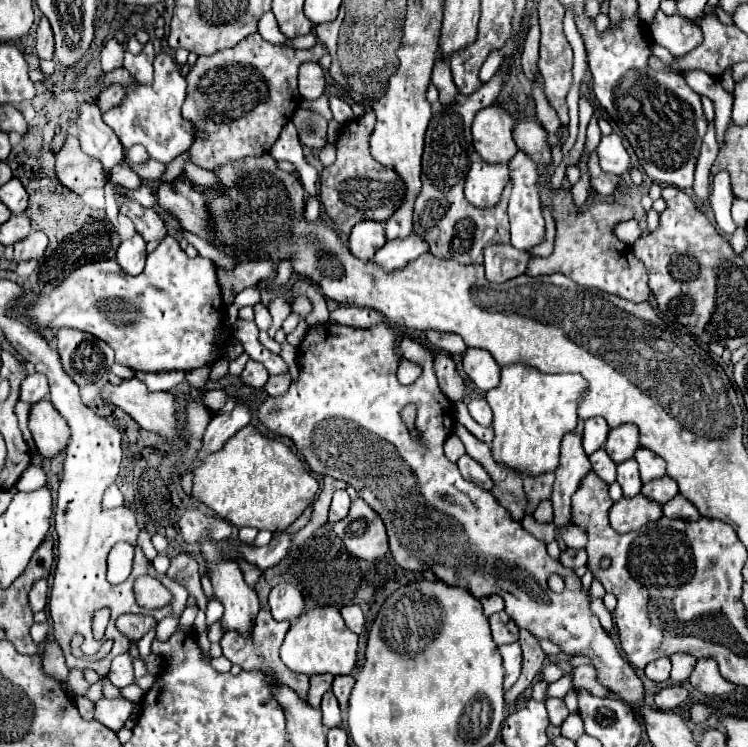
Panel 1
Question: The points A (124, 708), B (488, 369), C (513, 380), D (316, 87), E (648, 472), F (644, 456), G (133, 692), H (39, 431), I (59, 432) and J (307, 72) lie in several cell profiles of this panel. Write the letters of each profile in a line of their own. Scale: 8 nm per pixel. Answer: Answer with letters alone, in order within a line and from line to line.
A
B
C
D J
E F
G
H I

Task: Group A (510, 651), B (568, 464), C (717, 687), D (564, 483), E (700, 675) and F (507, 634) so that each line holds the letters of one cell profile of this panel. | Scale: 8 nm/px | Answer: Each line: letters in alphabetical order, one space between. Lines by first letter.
A
B D
C E
F

